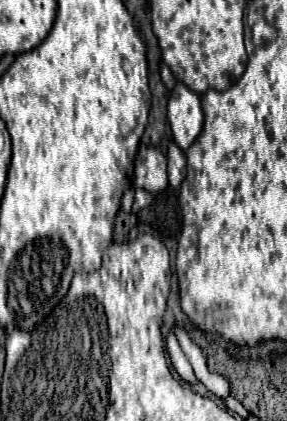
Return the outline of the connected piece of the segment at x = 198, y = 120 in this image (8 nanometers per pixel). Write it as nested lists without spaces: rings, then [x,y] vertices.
[[[177,83],[167,103],[167,117],[175,143],[183,151],[187,151],[203,127],[203,111],[199,95],[189,91],[189,87],[185,87],[183,83]]]

